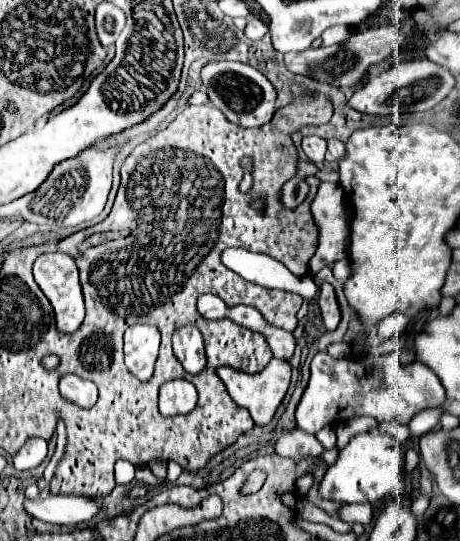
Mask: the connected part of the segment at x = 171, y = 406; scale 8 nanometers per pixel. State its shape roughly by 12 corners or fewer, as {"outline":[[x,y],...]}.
{"outline":[[188,380],[160,386],[164,416],[188,414],[196,388]]}

